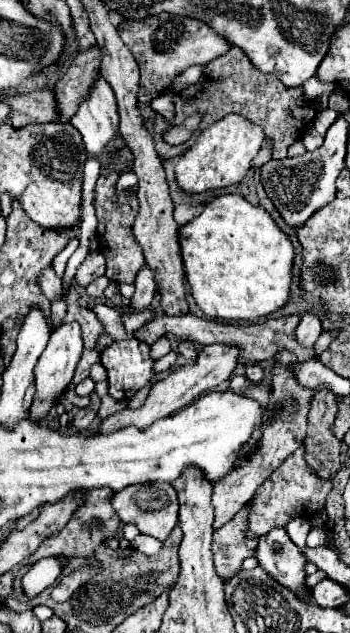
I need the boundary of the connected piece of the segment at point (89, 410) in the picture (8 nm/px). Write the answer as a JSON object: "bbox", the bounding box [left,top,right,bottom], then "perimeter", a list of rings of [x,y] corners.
{"bbox":[69,393,101,431],"perimeter":[[[91,393],[91,405],[85,407],[85,409],[81,409],[81,411],[73,417],[73,419],[69,421],[69,427],[73,427],[75,431],[83,431],[83,429],[87,429],[87,427],[91,425],[91,421],[95,419],[95,415],[97,415],[99,403],[101,403],[101,399],[99,399],[95,393]]]}

